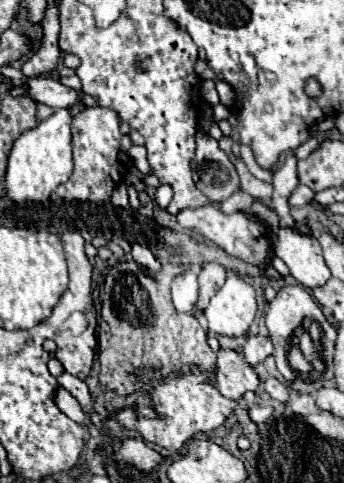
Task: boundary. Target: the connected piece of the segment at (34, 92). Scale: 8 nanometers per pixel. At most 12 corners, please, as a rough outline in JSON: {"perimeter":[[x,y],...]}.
{"perimeter":[[25,78],[35,102],[71,108],[81,100],[79,90],[57,80]]}

